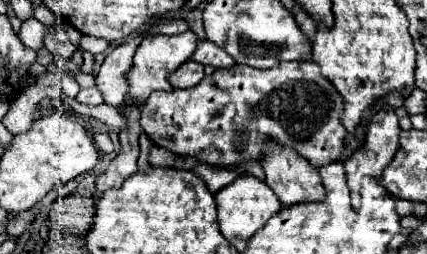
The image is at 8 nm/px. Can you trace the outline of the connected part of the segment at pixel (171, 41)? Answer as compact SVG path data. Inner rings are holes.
M190 29L180 35L148 35L148 37L144 37L136 49L134 67L128 73L128 83L130 83L128 99L138 101L142 105L142 101L146 101L152 91L158 91L158 89L172 91L172 85L168 83L168 73L172 73L174 69L178 69L184 61L188 61L192 57L192 53L196 49L196 41L198 39Z

